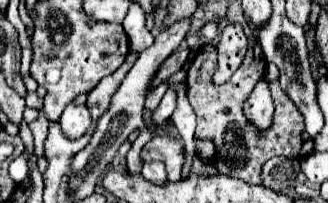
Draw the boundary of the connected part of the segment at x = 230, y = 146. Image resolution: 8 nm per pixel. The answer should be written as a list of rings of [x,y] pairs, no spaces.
[[[237,72],[233,74],[231,82],[227,86],[221,86],[217,88],[215,92],[189,92],[191,94],[191,104],[193,104],[193,110],[197,114],[197,132],[195,132],[195,138],[197,140],[211,140],[215,144],[215,158],[213,158],[213,166],[219,170],[219,174],[225,174],[225,176],[233,176],[233,178],[239,178],[243,182],[251,182],[251,184],[259,184],[259,172],[261,172],[261,166],[273,158],[273,156],[287,156],[287,158],[301,158],[301,156],[307,156],[309,152],[305,152],[305,130],[303,134],[299,132],[297,136],[297,116],[301,118],[301,114],[297,114],[297,108],[285,98],[285,92],[281,90],[279,82],[277,80],[271,80],[269,82],[269,88],[271,91],[273,102],[275,102],[275,116],[273,116],[273,122],[267,130],[259,130],[255,128],[243,114],[241,110],[241,104],[237,104]]]

